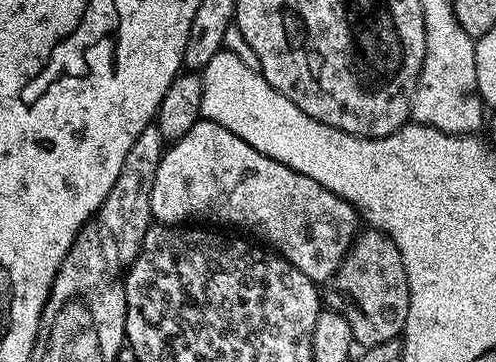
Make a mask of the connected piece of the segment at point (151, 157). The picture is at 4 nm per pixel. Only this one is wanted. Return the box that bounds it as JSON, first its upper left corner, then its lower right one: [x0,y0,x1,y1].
[101,125,164,265]

